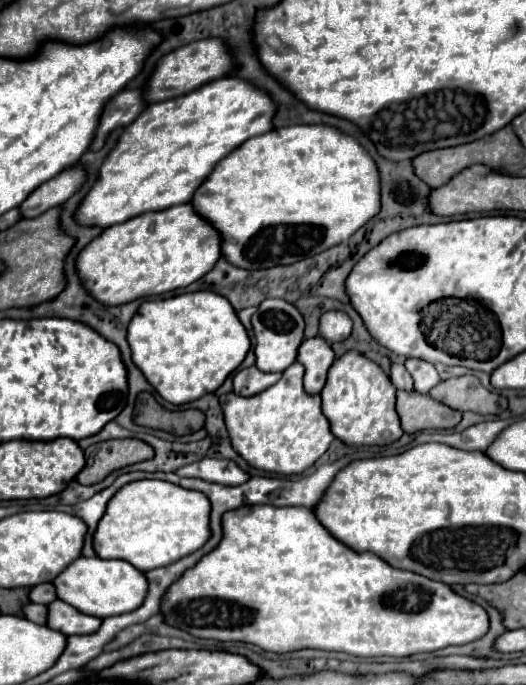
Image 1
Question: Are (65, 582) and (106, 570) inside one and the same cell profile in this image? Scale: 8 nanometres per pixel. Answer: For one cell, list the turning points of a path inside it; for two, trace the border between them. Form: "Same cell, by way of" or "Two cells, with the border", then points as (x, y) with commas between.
Same cell, by way of (86, 579)

